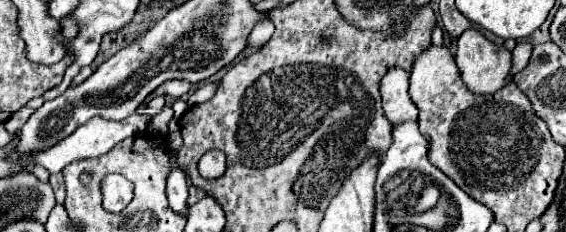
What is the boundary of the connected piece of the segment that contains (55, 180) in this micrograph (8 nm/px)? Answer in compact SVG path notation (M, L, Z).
M57 173L57 175L51 175L51 187L57 195L57 203L63 203L65 201L65 183L63 183L63 175Z

